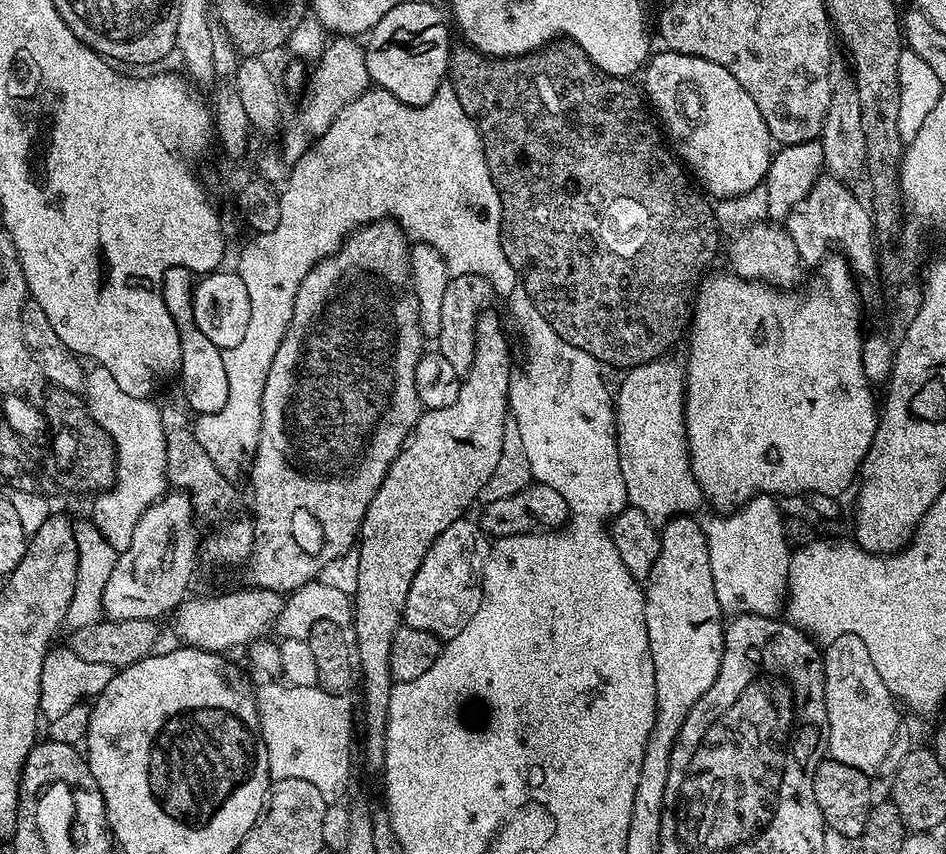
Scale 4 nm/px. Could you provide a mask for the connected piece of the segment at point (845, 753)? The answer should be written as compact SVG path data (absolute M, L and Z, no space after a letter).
M842 634L823 649L822 655L828 719L827 755L838 762L846 762L846 766L854 766L854 770L862 770L870 778L876 778L879 772L891 773L910 749L908 732L900 721L899 710L896 709L897 697L893 696L886 682L882 682L878 670L874 670L874 662L870 662L869 651L857 635Z

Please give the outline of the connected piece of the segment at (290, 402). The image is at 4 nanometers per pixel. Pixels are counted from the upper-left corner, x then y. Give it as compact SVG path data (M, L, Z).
M391 218L374 220L362 228L357 228L341 244L338 251L313 266L302 278L300 289L296 292L292 321L288 323L286 334L270 362L270 374L266 374L266 386L262 390L260 405L260 437L256 440L256 450L252 460L252 508L256 516L252 520L252 555L246 561L248 576L257 588L265 588L281 594L291 594L303 584L317 579L320 571L331 559L338 558L354 548L357 543L360 527L364 521L366 510L370 506L370 498L378 494L378 486L382 486L382 478L390 470L394 458L398 458L404 440L414 430L422 411L418 398L418 390L414 386L414 370L416 363L426 351L426 337L420 328L420 301L410 287L410 269L408 266L408 249L410 241L400 225Z

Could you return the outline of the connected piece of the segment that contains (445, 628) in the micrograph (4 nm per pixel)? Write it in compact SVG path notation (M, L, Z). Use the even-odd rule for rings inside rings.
M462 518L442 534L430 546L426 558L422 558L422 566L418 566L418 574L414 574L414 582L410 582L410 594L406 594L406 606L404 607L403 623L414 630L426 630L430 634L439 636L441 641L447 642L474 618L474 610L478 610L482 598L482 586L484 585L484 567L490 547L489 537L475 519Z

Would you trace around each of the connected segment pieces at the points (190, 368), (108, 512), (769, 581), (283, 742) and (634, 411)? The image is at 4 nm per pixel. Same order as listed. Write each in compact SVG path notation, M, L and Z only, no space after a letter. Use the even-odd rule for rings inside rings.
M174 266L166 270L162 278L162 298L166 302L166 310L175 318L180 329L180 371L178 373L179 391L184 393L184 401L193 413L201 412L207 418L222 406L226 406L226 394L230 394L230 385L226 382L226 362L221 348L214 346L202 330L192 320L192 293L194 276L182 266Z
M95 365L85 377L85 404L91 417L108 434L116 447L116 481L112 488L97 493L90 519L116 553L124 552L134 538L134 526L151 504L165 495L168 483L166 438L162 430L160 404L148 398L134 398L114 382L105 367Z
M767 494L752 497L751 500L741 504L739 508L729 511L727 514L716 514L709 524L706 524L706 532L709 537L720 539L720 552L718 548L718 591L720 594L720 607L724 610L728 608L740 608L736 610L746 610L749 616L775 616L781 615L782 609L786 604L786 597L788 595L788 567L791 562L790 545L788 543L788 536L784 532L786 523L785 517L780 517L780 512L776 509L777 501Z
M264 682L255 693L260 733L268 755L269 777L272 780L302 778L302 782L318 786L318 794L322 794L324 800L339 801L353 779L352 704L347 700L349 697L324 692L318 686L293 688L284 682Z
M673 358L651 360L642 366L634 366L623 373L620 389L614 392L616 409L616 441L618 462L622 466L622 482L626 482L626 494L631 507L642 510L651 524L663 526L678 514L695 513L699 504L705 503L702 490L694 476L688 457L688 435L684 421L684 389L686 368Z

